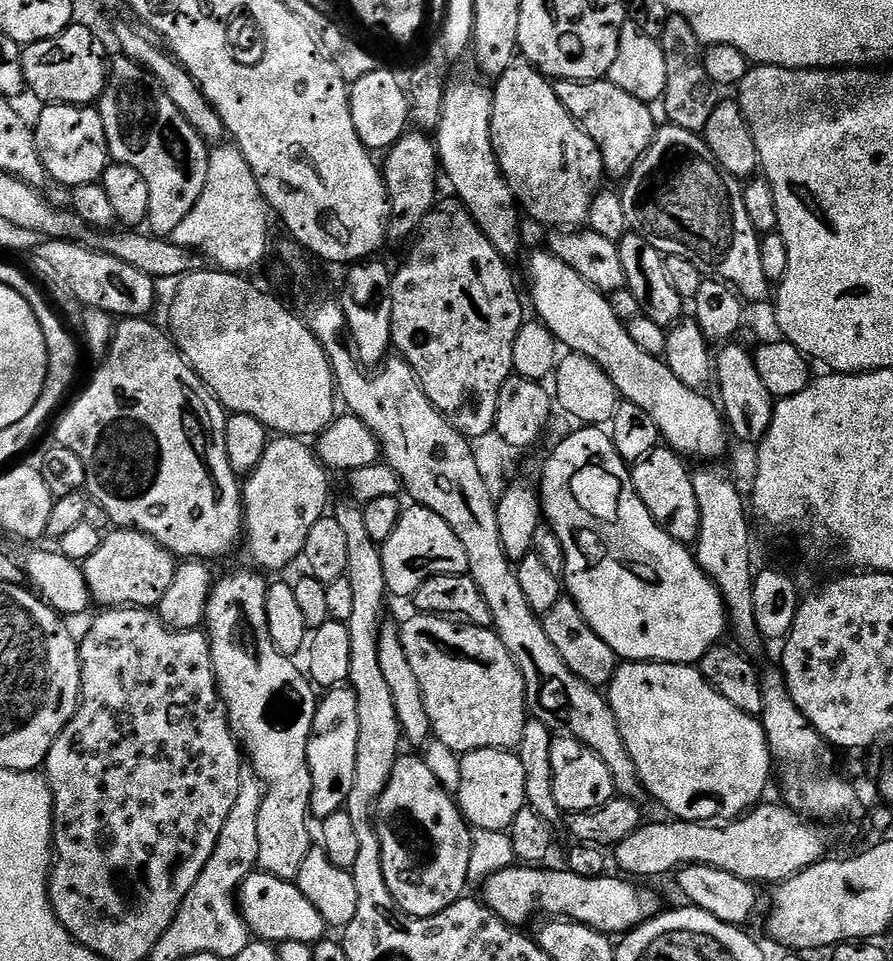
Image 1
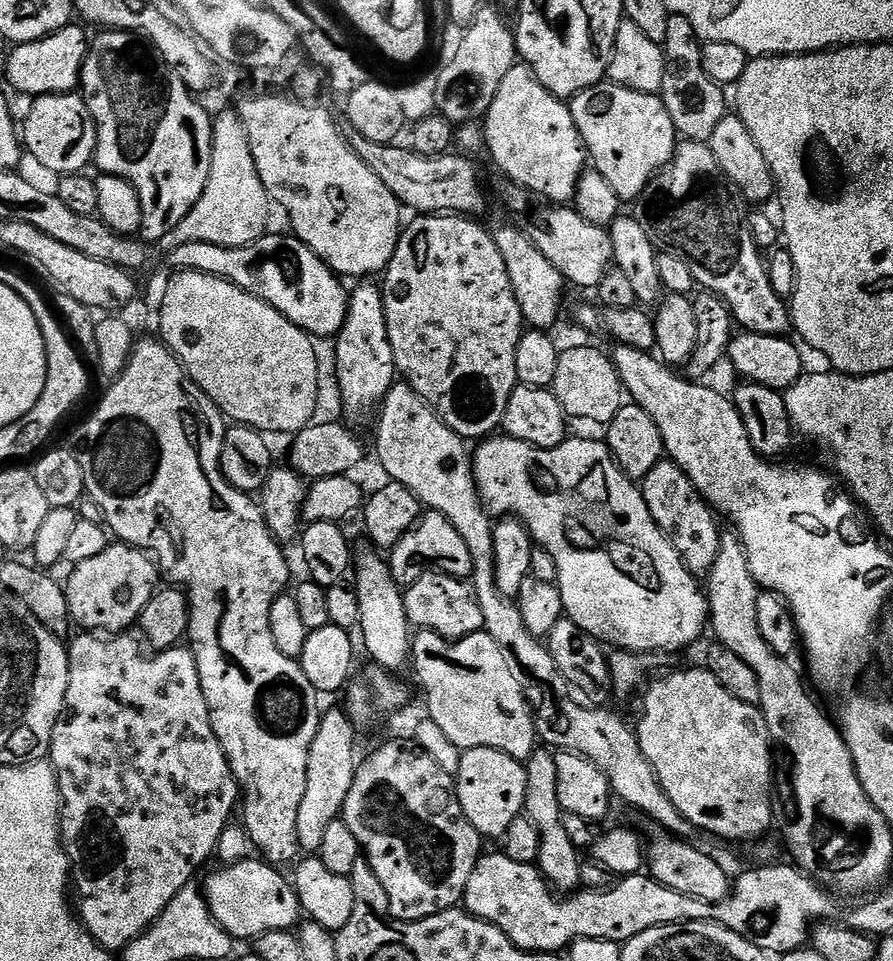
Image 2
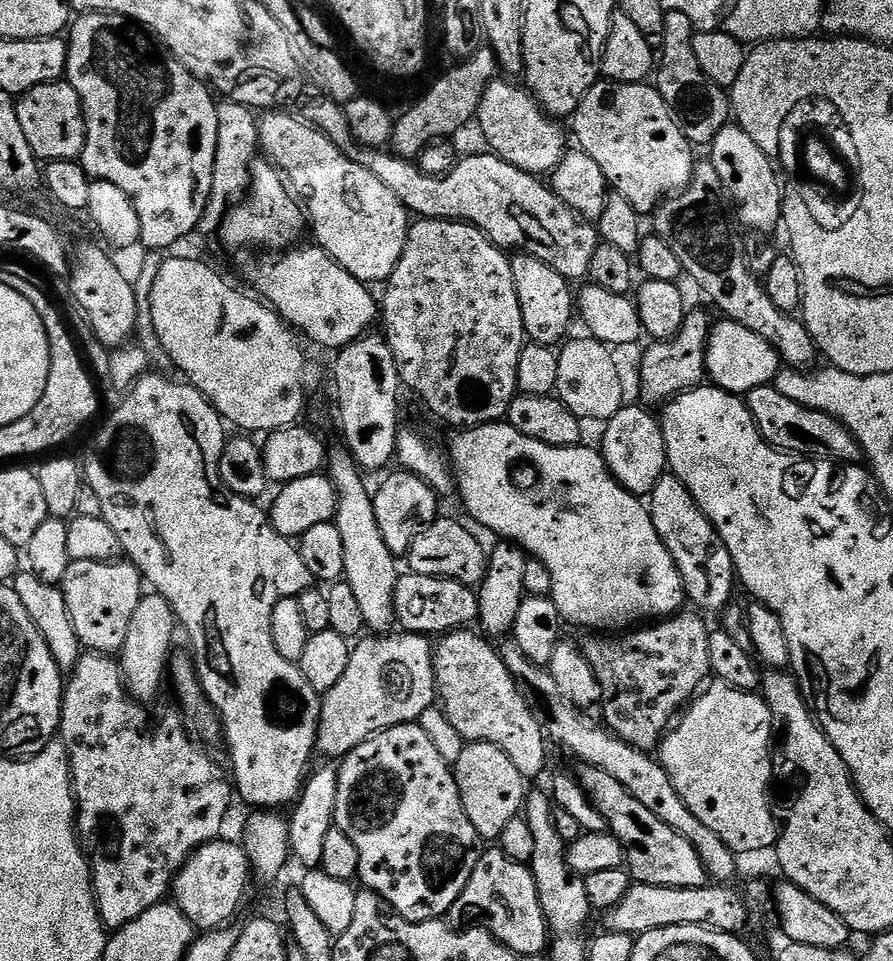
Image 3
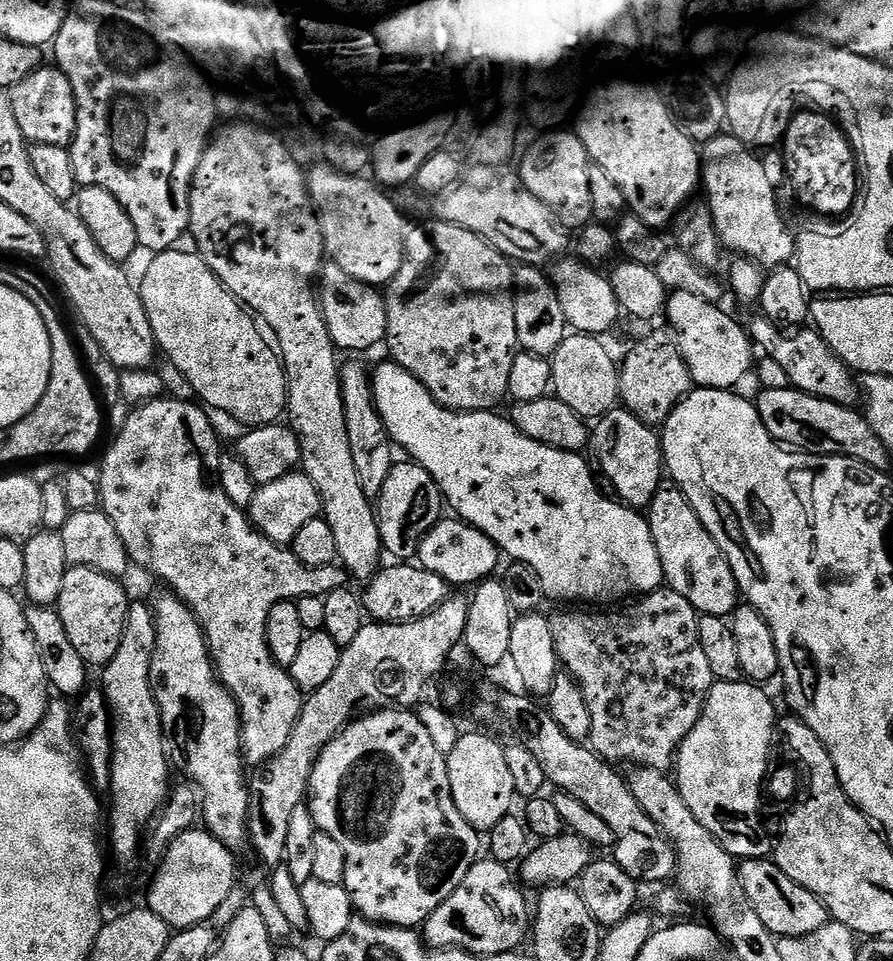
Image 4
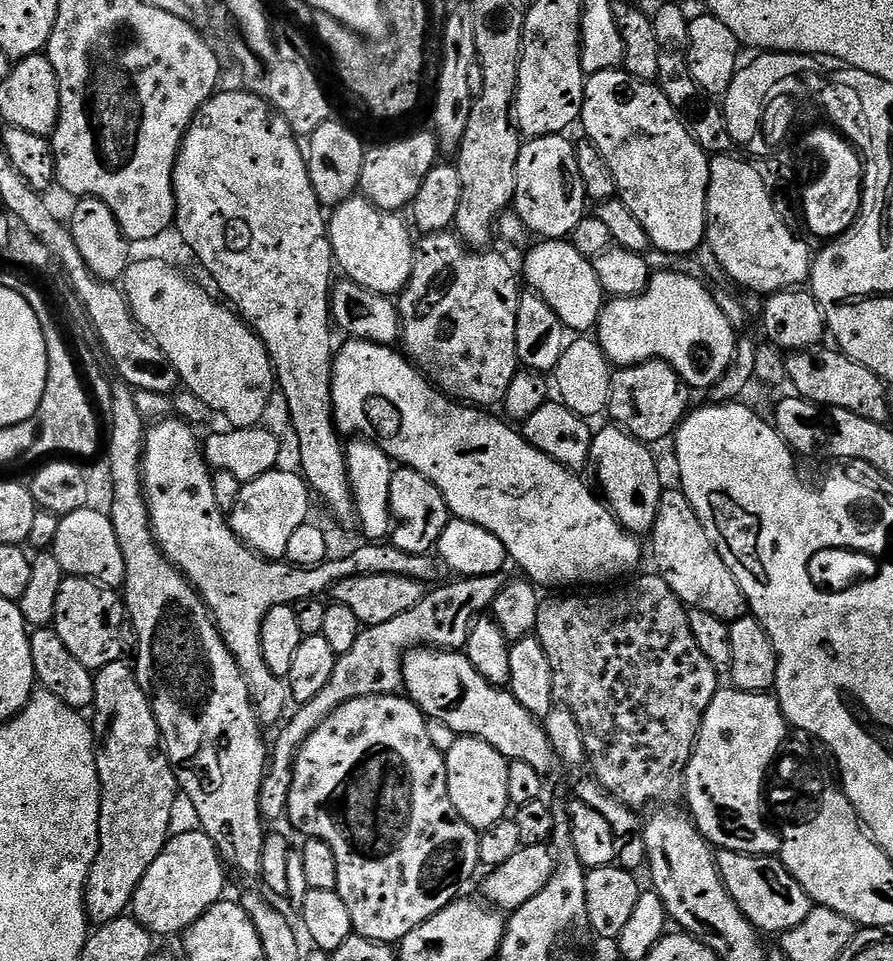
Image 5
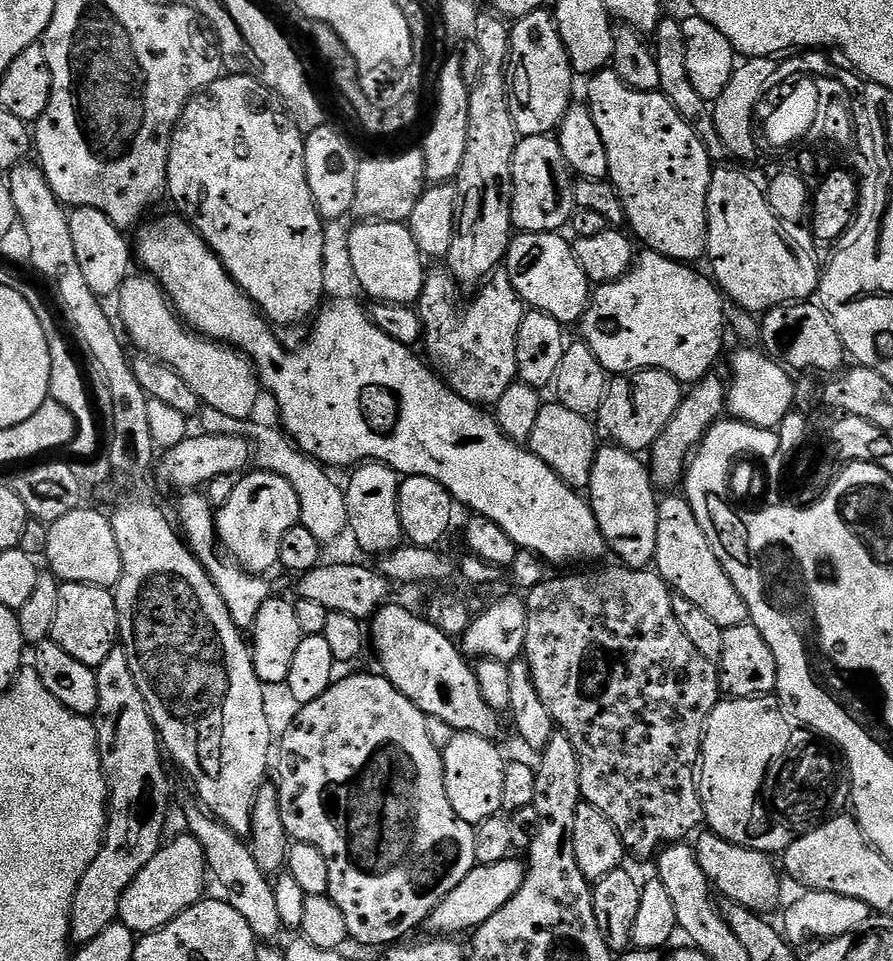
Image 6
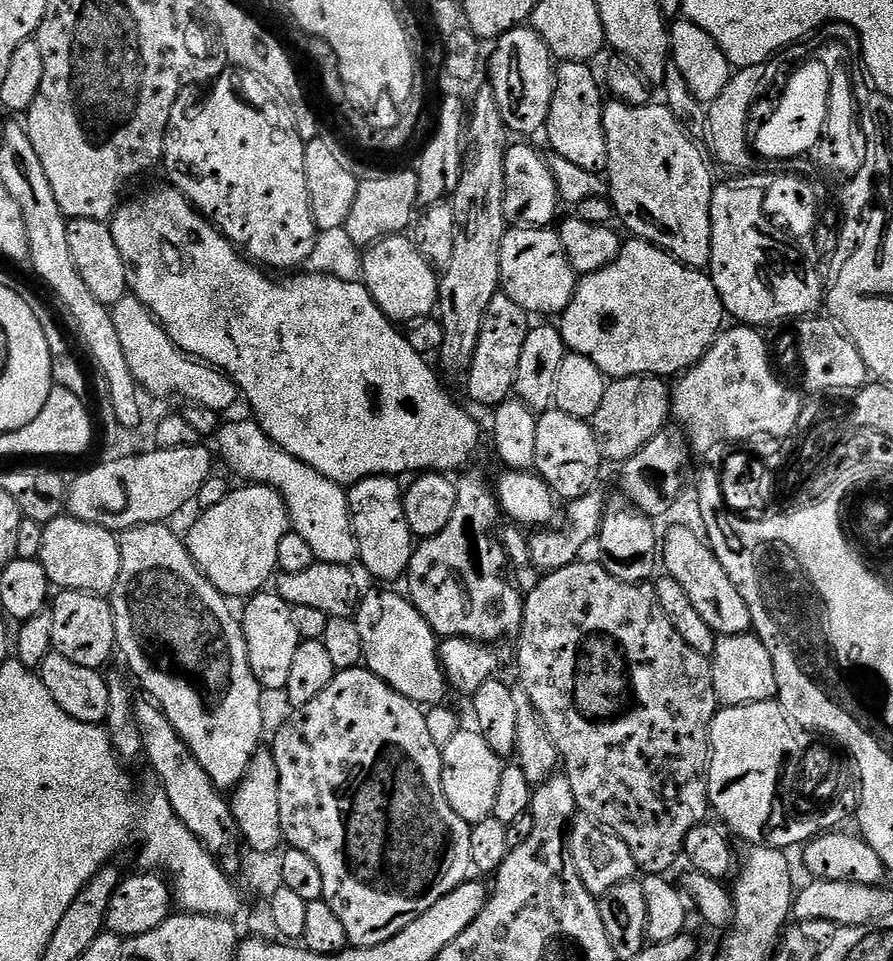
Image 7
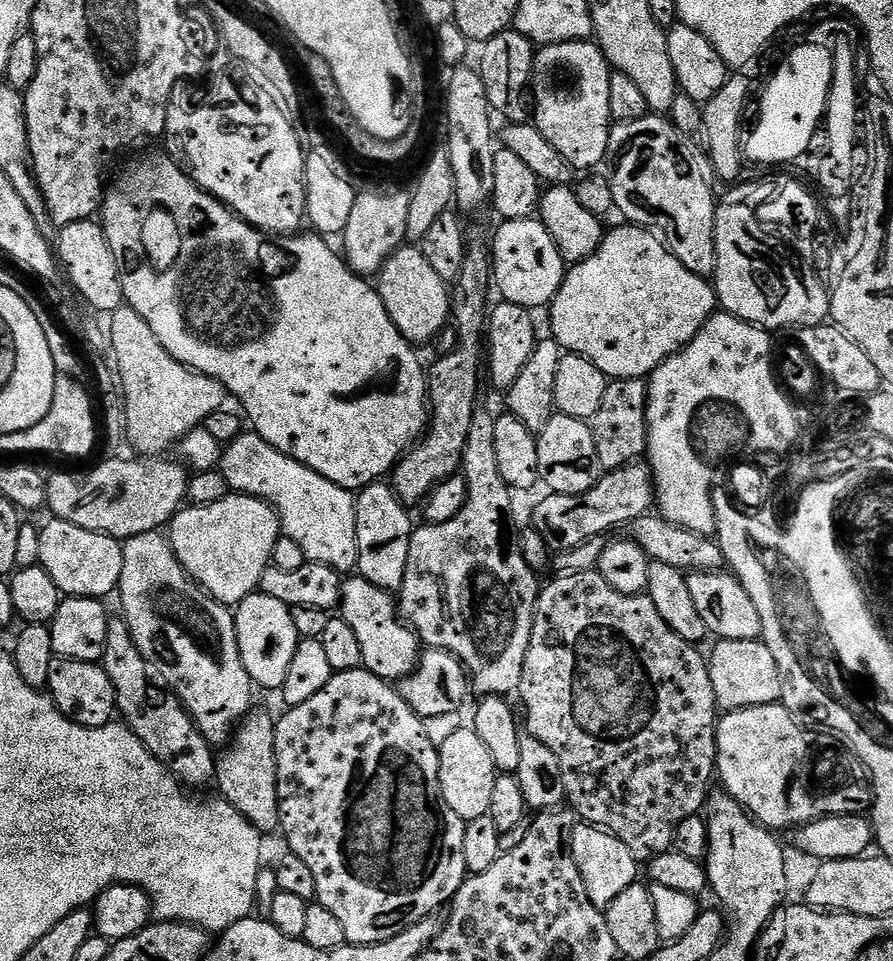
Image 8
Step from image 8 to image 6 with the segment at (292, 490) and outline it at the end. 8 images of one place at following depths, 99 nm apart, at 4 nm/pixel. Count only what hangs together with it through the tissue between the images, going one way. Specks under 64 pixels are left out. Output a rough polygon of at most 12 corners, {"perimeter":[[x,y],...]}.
{"perimeter":[[210,406],[205,436],[242,436],[259,471],[294,486],[300,523],[331,546],[349,531],[348,507],[325,465],[279,427]]}

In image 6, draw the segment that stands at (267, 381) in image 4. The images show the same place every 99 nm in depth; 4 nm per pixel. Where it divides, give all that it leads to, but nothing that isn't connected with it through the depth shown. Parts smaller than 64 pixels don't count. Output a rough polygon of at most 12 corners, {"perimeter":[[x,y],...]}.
{"perimeter":[[129,275],[127,339],[235,420],[262,397],[256,366],[191,331],[164,289]]}

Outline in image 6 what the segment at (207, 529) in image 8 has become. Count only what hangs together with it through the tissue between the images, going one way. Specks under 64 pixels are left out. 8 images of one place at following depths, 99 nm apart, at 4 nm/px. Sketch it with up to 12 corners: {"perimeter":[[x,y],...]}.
{"perimeter":[[252,470],[216,512],[219,547],[268,574],[298,523],[294,486]]}

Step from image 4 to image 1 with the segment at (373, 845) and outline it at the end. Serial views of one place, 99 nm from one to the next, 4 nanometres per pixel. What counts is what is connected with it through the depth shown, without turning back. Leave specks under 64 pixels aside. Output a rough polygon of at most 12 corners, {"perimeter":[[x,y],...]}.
{"perimeter":[[423,755],[374,811],[394,902],[465,895],[473,829]]}

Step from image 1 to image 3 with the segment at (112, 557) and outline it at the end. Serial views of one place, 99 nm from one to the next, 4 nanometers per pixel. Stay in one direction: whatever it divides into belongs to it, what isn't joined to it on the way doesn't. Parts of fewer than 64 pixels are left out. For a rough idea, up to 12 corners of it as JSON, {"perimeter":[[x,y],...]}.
{"perimeter":[[127,558],[69,564],[81,649],[119,653],[142,595]]}

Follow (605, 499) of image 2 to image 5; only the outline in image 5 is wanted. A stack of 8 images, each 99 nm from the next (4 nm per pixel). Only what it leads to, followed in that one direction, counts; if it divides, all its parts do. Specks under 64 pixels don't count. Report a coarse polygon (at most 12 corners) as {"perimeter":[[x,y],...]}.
{"perimeter":[[345,339],[341,437],[490,530],[541,589],[629,575],[641,541],[511,423],[395,347]]}

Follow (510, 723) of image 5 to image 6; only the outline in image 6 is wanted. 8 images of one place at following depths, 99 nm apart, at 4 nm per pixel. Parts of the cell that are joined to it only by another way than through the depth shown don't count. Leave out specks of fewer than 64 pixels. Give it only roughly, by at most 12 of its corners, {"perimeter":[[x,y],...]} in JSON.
{"perimeter":[[385,603],[379,671],[425,716],[499,741],[457,641]]}

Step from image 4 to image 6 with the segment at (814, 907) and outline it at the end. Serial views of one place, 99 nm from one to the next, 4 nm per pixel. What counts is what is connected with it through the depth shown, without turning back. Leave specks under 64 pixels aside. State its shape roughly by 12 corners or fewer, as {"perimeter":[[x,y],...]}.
{"perimeter":[[715,832],[694,840],[698,866],[725,901],[779,909],[778,864]]}

